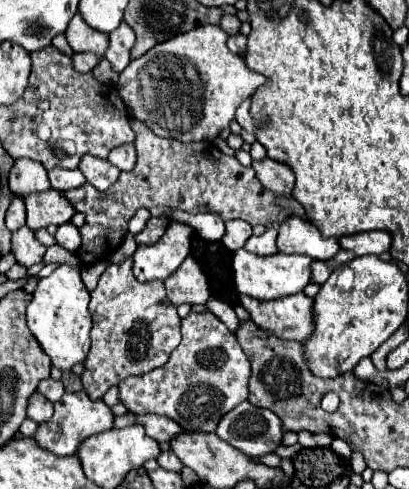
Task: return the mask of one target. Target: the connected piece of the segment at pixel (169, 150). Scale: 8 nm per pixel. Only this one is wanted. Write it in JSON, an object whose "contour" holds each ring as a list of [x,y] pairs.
{"contour":[[[133,120],[133,130],[137,134],[137,166],[133,172],[121,172],[119,180],[107,190],[107,194],[99,192],[88,182],[77,190],[65,192],[73,206],[77,206],[77,212],[87,216],[87,224],[81,226],[83,246],[81,252],[75,252],[83,266],[109,258],[109,254],[123,242],[129,218],[143,206],[175,206],[189,214],[215,212],[223,220],[241,218],[251,226],[281,224],[291,216],[307,220],[305,208],[295,198],[281,198],[265,190],[253,168],[245,168],[237,158],[225,156],[213,142],[183,144],[161,138],[137,120]]]}

